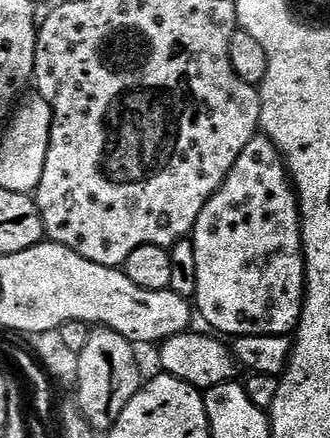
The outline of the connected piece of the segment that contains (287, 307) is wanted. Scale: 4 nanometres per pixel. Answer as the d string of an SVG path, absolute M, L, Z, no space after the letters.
M256 134L241 150L237 162L233 162L233 170L225 178L225 182L205 202L201 214L195 223L195 231L190 237L191 245L197 254L197 290L193 297L194 307L203 315L203 320L216 333L227 338L237 336L256 336L257 334L273 334L274 336L287 336L294 333L299 327L299 319L303 313L303 298L307 291L307 267L303 261L303 231L299 225L299 197L295 195L295 185L291 183L291 174L287 170L287 163L283 161L283 156L279 152L279 147L269 139L269 137Z

